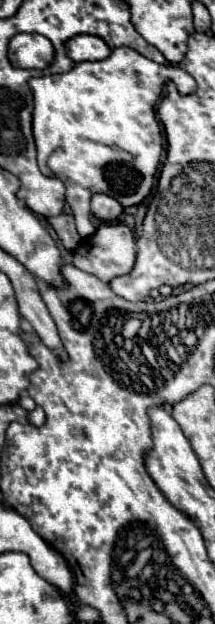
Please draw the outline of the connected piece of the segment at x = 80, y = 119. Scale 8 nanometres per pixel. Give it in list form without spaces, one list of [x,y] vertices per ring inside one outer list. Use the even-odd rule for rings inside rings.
[[[115,48],[111,52],[109,58],[105,60],[99,60],[99,62],[79,62],[77,66],[73,66],[69,72],[65,74],[53,74],[53,76],[41,76],[41,78],[31,78],[29,80],[29,86],[31,86],[31,92],[33,92],[33,136],[35,136],[35,144],[37,144],[37,156],[45,156],[47,154],[47,166],[49,170],[59,176],[66,186],[65,199],[68,204],[71,204],[71,210],[73,216],[75,216],[75,224],[77,224],[77,230],[81,234],[81,238],[85,236],[91,236],[95,232],[95,222],[93,222],[93,214],[91,214],[90,199],[93,194],[105,193],[109,196],[115,196],[125,208],[127,206],[133,206],[133,204],[139,204],[143,202],[153,184],[155,184],[155,174],[157,174],[157,166],[161,162],[161,152],[163,152],[163,146],[161,146],[161,128],[159,128],[159,122],[155,118],[155,104],[163,92],[163,84],[167,81],[175,82],[179,92],[181,94],[192,94],[197,89],[197,83],[194,78],[185,73],[181,72],[179,66],[163,66],[163,64],[157,64],[141,54],[137,54],[135,50],[131,48]]]

